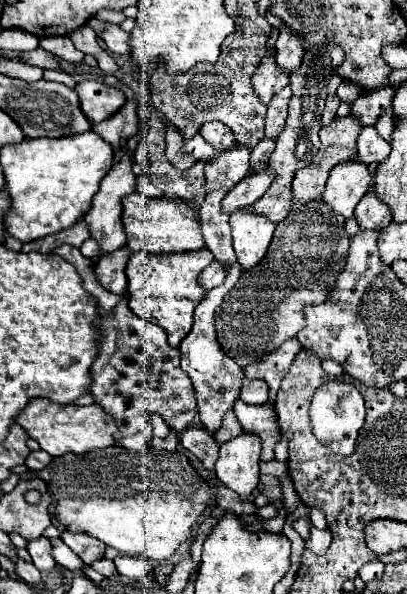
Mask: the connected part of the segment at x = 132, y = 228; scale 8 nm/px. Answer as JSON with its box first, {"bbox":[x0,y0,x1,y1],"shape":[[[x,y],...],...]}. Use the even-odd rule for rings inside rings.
{"bbox":[122,192,204,254],"shape":[[[132,192],[122,200],[122,224],[128,238],[126,246],[132,252],[148,250],[154,254],[168,254],[204,248],[198,212],[186,206],[186,202],[180,198],[144,198],[142,194]]]}

